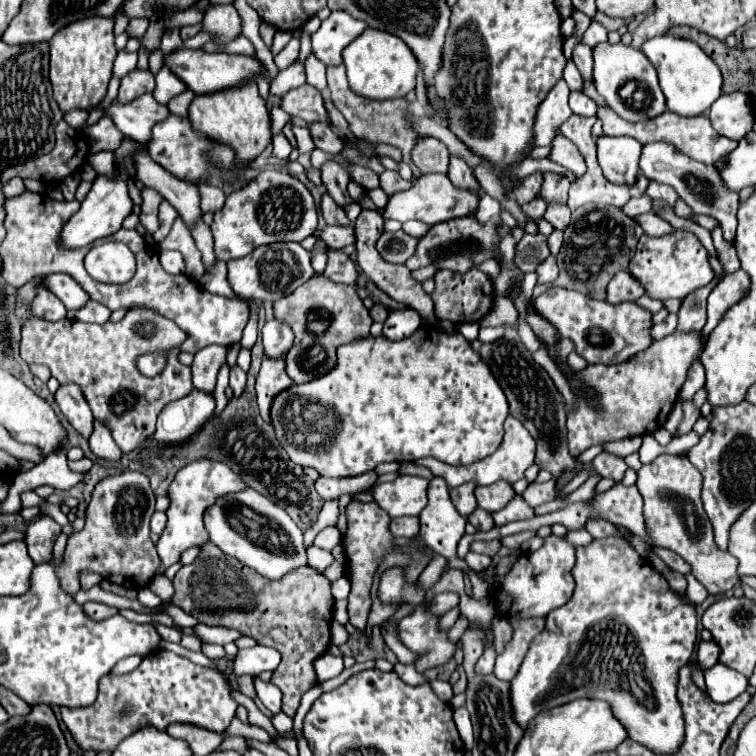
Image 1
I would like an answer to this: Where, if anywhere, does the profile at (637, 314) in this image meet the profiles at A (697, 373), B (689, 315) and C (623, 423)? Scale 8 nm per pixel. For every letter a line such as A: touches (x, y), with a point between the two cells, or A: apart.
A: apart
B: apart
C: touches (628, 359)

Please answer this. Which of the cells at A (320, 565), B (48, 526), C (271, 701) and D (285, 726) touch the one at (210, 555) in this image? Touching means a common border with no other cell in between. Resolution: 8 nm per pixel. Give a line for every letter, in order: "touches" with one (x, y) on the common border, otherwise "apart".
A: touches (315, 569)
B: apart
C: touches (281, 693)
D: touches (286, 714)

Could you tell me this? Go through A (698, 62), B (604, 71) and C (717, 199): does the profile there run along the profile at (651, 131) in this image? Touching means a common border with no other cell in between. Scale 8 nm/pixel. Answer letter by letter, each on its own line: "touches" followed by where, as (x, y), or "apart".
A: touches (683, 116)
B: touches (633, 121)
C: touches (679, 152)

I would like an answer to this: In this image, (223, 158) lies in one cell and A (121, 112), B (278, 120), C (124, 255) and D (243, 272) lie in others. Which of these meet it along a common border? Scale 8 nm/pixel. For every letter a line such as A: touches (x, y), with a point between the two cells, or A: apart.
A: touches (154, 126)
B: apart
C: apart
D: apart

